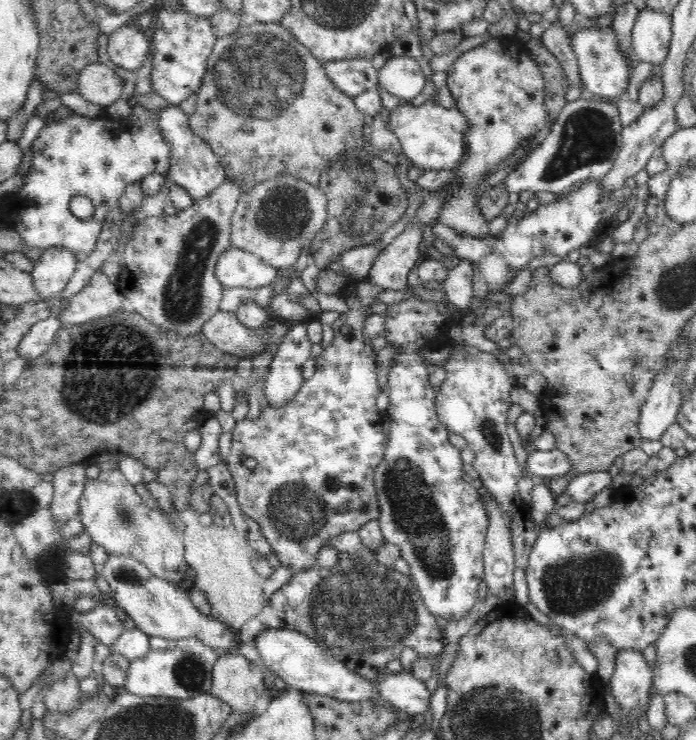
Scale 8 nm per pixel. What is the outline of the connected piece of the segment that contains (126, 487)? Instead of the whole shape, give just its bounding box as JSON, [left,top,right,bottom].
[76,469,189,584]

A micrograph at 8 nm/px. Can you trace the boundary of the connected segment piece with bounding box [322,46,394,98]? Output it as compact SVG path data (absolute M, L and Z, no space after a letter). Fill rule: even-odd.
M388 46L370 58L324 61L322 67L339 90L354 98L370 88L377 87L379 70L391 56L394 55L391 54Z

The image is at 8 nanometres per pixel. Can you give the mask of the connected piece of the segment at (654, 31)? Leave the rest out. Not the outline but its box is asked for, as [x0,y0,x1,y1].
[631,8,671,66]

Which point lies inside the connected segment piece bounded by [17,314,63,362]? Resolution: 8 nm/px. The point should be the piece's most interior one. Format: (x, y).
(35, 342)

